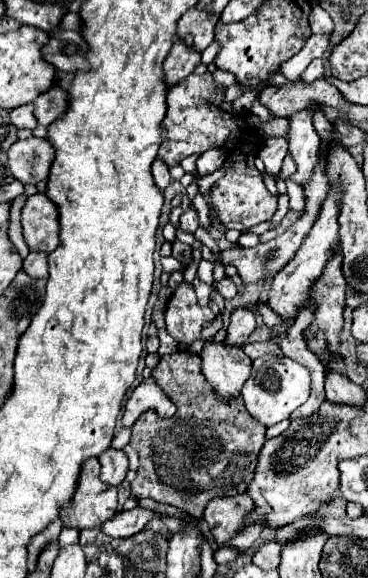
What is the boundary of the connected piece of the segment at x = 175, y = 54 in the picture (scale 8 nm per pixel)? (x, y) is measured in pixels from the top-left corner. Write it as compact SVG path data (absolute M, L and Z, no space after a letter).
M175 41L171 47L165 63L163 63L163 75L165 75L165 85L173 87L175 83L183 81L187 75L193 73L193 69L199 65L201 55L195 49L189 49L185 41Z

